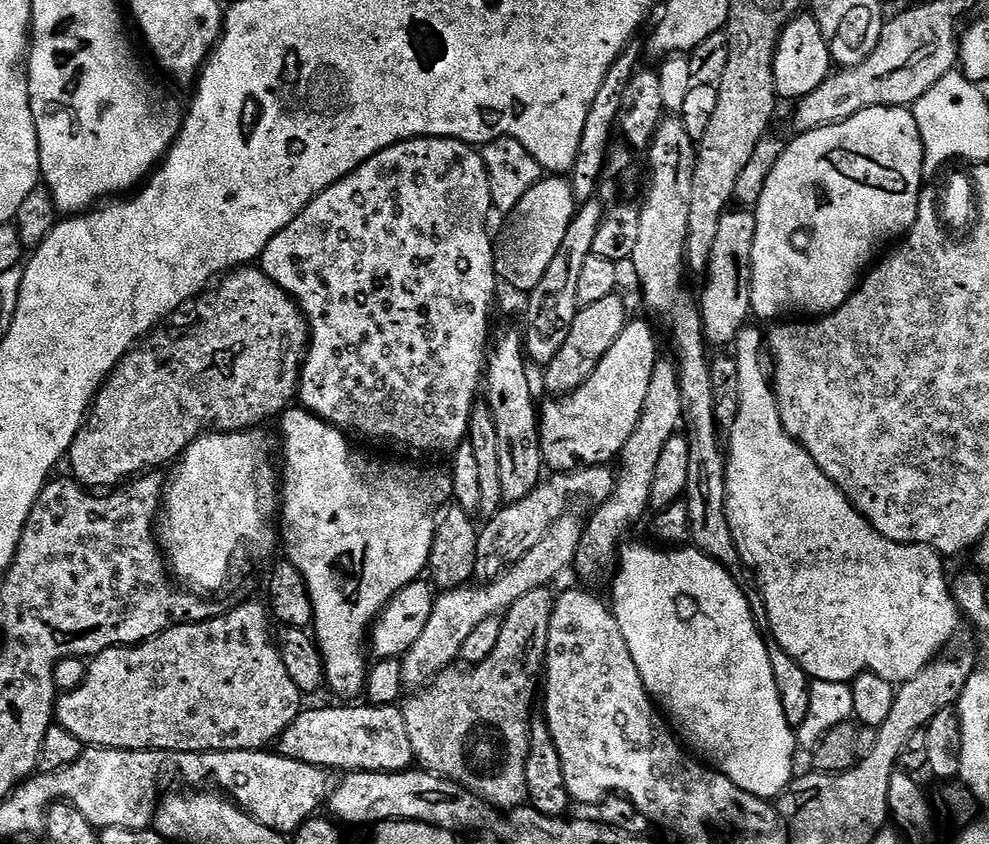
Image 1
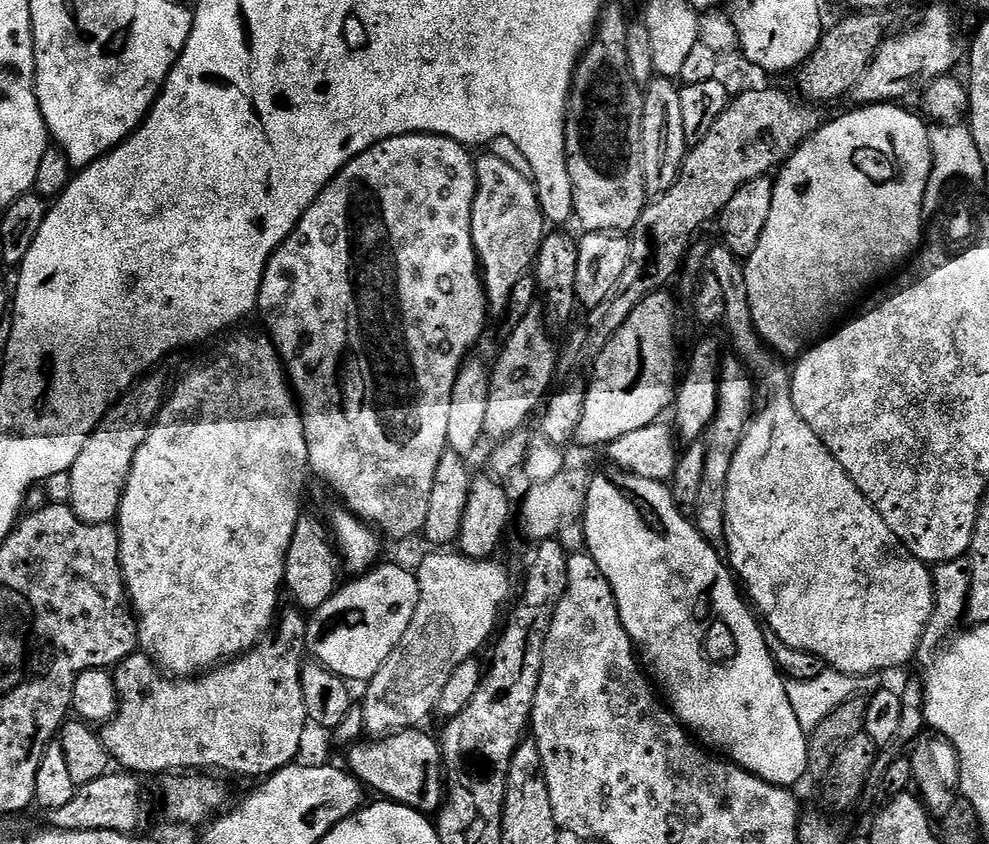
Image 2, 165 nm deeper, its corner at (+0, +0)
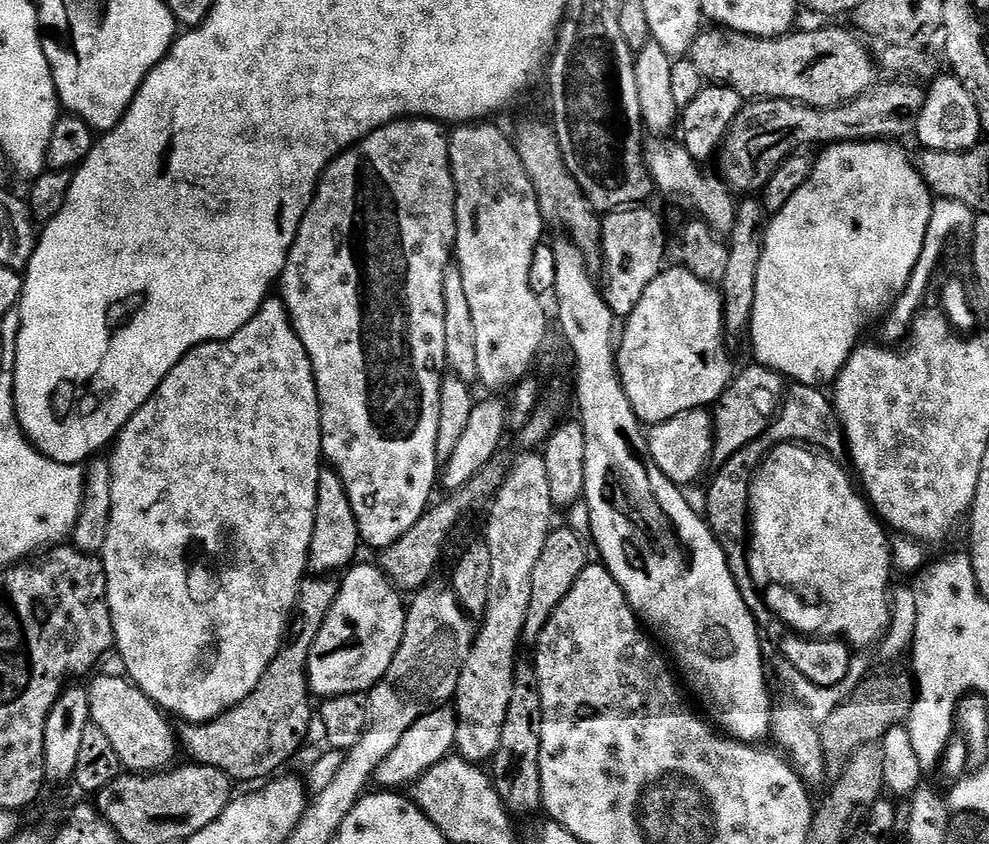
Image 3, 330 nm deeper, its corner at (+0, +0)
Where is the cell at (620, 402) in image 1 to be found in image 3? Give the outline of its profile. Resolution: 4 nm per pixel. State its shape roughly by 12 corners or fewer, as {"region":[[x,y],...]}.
{"region":[[665,267],[619,333],[641,425],[716,403],[724,299]]}

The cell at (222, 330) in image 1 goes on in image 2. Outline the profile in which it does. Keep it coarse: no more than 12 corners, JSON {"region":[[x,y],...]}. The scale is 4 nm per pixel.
{"region":[[145,375],[66,473],[82,522],[119,517],[134,454],[166,399]]}

